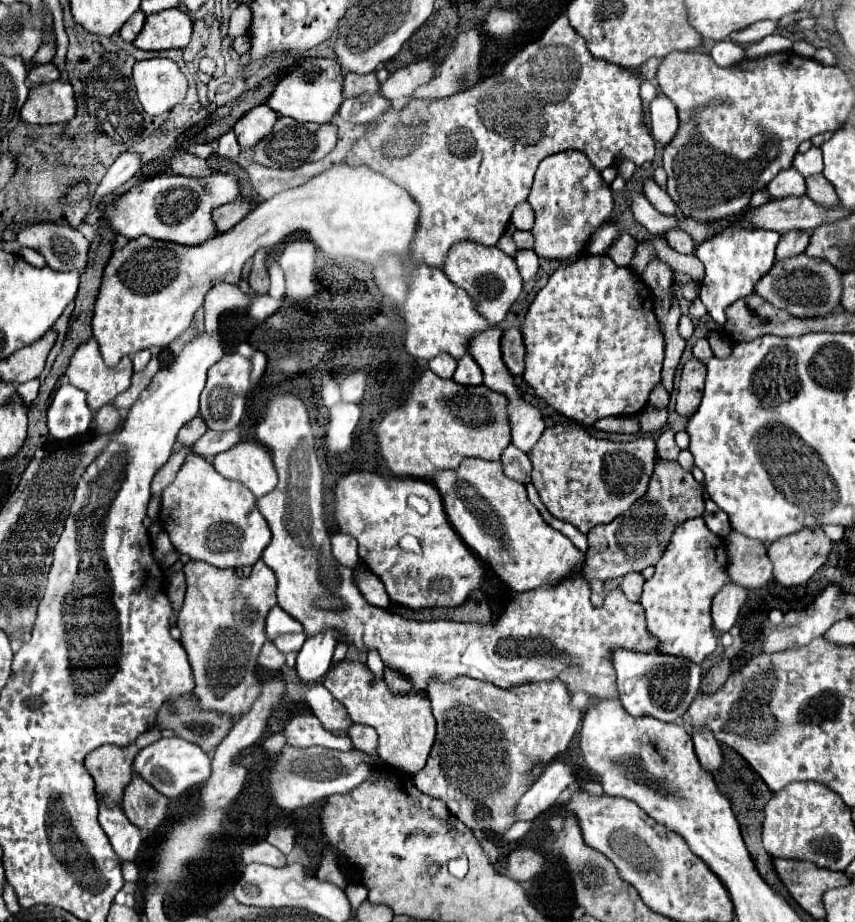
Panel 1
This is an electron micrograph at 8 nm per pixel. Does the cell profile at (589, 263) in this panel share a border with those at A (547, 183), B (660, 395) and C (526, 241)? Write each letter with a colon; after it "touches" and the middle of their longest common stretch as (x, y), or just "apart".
A: touches (574, 259)
B: touches (652, 390)
C: apart

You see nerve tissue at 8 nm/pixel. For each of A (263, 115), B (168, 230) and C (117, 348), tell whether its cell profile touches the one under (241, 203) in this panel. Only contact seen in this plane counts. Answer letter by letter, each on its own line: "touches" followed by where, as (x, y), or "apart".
A: apart
B: touches (217, 207)
C: touches (234, 225)

